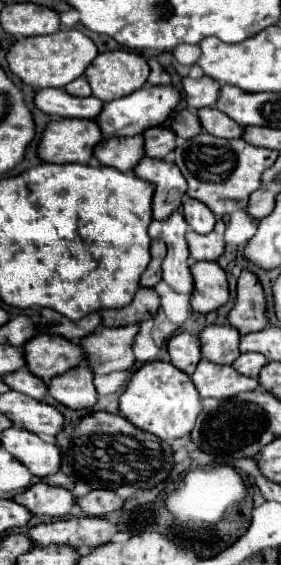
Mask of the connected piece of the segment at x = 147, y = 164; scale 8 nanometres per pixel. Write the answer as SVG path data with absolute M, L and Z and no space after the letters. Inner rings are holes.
M144 156L134 168L134 174L156 186L152 206L154 220L166 220L182 206L182 198L186 196L186 180L176 164Z

